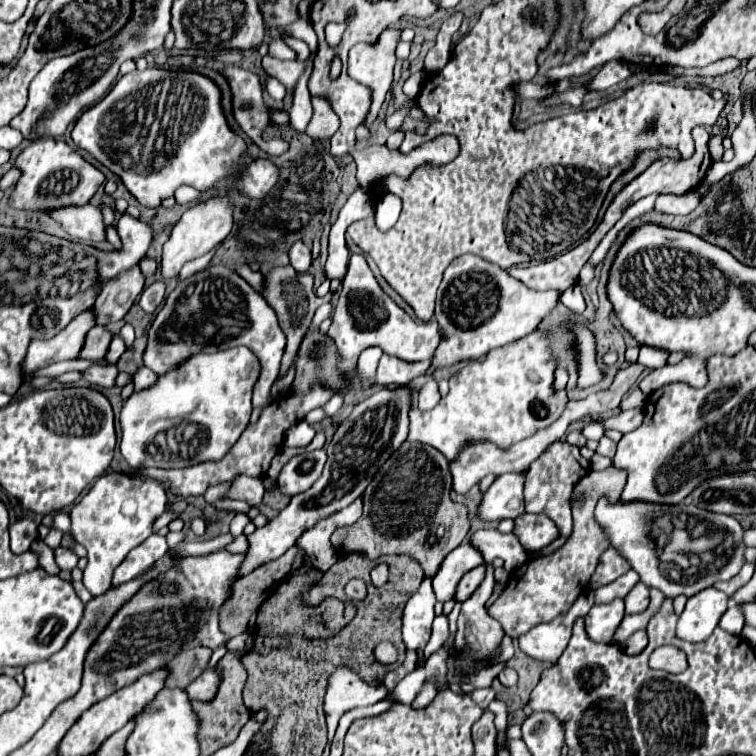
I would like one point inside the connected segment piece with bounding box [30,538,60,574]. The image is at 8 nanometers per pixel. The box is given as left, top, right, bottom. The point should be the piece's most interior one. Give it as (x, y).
(45, 555)

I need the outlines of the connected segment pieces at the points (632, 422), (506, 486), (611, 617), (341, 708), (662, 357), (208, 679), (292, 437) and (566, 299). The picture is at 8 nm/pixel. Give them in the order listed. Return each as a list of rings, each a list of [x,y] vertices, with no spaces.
[[[632,408],[632,410],[624,410],[620,412],[618,416],[612,416],[612,418],[606,418],[606,420],[600,420],[596,418],[604,428],[614,428],[614,430],[620,430],[620,432],[630,432],[634,428],[638,428],[644,420],[644,410],[642,408]]]
[[[502,474],[482,496],[476,518],[482,522],[494,522],[504,518],[516,518],[524,514],[524,474]]]
[[[620,598],[610,604],[592,606],[592,610],[586,614],[586,632],[596,642],[610,642],[624,616],[624,600]]]
[[[338,667],[329,677],[324,699],[326,722],[328,722],[328,738],[334,738],[338,720],[342,714],[356,706],[369,706],[384,699],[388,689],[383,685],[369,685],[360,680],[354,672],[346,667]]]
[[[642,346],[640,348],[638,362],[644,365],[646,368],[659,368],[667,364],[669,352],[652,348],[651,346]]]
[[[216,668],[212,670],[206,670],[204,674],[200,674],[192,684],[188,684],[186,692],[190,696],[190,700],[212,700],[216,690],[218,690],[218,684],[220,684],[220,678],[218,678],[218,672]]]
[[[302,420],[302,422],[294,424],[290,430],[286,430],[284,446],[288,446],[288,448],[306,448],[312,442],[314,434],[316,434],[316,430],[306,420]]]
[[[574,284],[574,286],[570,286],[568,290],[564,290],[560,302],[562,302],[572,314],[576,314],[576,316],[582,314],[584,308],[586,308],[586,304],[584,304],[584,296],[582,296],[582,290],[580,290],[580,284]]]

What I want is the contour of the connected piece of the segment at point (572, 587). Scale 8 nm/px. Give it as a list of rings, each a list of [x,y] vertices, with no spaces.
[[[610,466],[602,472],[590,472],[590,474],[586,474],[586,478],[582,478],[578,482],[578,486],[574,490],[586,490],[586,494],[590,494],[590,496],[586,496],[588,498],[586,502],[576,504],[572,508],[574,530],[572,530],[570,538],[556,552],[552,552],[548,556],[532,558],[532,560],[524,562],[518,570],[514,570],[508,578],[504,592],[488,610],[488,614],[502,624],[504,632],[510,638],[516,640],[518,636],[526,634],[526,630],[534,628],[536,624],[550,622],[550,618],[556,618],[558,614],[566,614],[566,610],[570,610],[570,606],[576,602],[576,598],[590,590],[590,574],[594,574],[594,570],[598,566],[598,558],[602,556],[606,546],[610,546],[602,528],[594,520],[592,512],[598,502],[598,496],[608,494],[612,500],[616,500],[616,498],[620,498],[624,484],[626,484],[626,472],[616,470],[614,466]]]

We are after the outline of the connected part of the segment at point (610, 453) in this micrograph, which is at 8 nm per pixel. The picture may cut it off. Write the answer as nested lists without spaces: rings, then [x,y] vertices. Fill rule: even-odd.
[[[603,436],[599,441],[596,452],[603,456],[613,458],[616,453],[616,448],[617,444],[614,441],[607,436]]]

